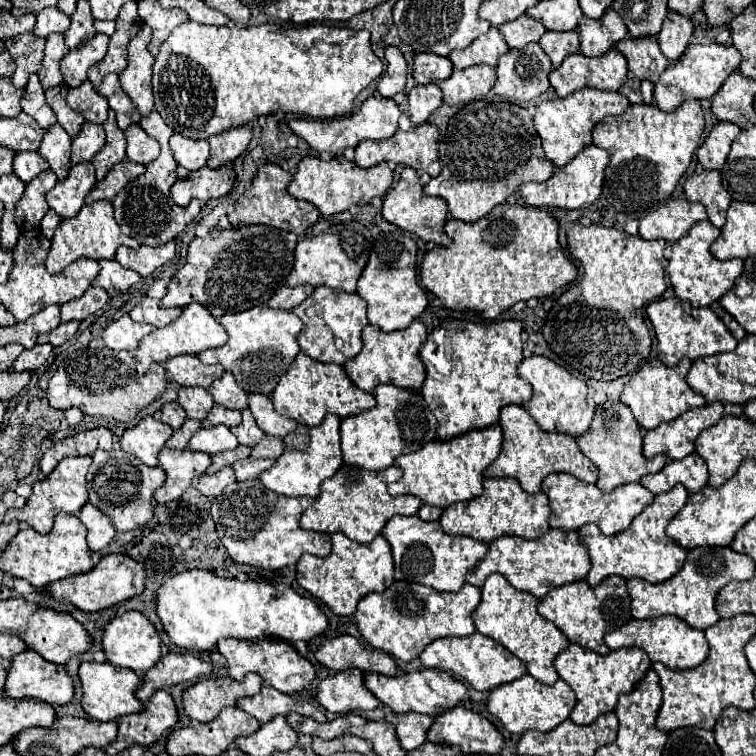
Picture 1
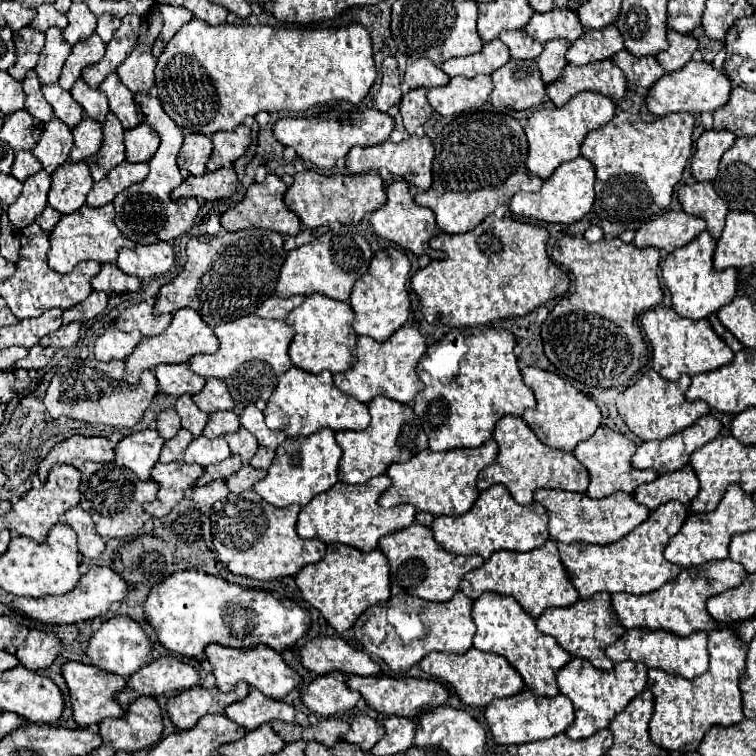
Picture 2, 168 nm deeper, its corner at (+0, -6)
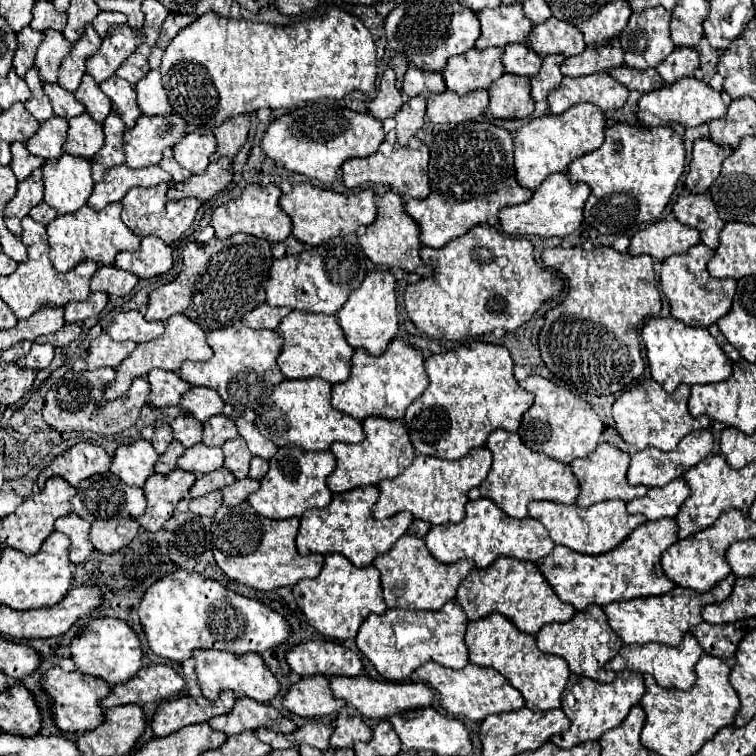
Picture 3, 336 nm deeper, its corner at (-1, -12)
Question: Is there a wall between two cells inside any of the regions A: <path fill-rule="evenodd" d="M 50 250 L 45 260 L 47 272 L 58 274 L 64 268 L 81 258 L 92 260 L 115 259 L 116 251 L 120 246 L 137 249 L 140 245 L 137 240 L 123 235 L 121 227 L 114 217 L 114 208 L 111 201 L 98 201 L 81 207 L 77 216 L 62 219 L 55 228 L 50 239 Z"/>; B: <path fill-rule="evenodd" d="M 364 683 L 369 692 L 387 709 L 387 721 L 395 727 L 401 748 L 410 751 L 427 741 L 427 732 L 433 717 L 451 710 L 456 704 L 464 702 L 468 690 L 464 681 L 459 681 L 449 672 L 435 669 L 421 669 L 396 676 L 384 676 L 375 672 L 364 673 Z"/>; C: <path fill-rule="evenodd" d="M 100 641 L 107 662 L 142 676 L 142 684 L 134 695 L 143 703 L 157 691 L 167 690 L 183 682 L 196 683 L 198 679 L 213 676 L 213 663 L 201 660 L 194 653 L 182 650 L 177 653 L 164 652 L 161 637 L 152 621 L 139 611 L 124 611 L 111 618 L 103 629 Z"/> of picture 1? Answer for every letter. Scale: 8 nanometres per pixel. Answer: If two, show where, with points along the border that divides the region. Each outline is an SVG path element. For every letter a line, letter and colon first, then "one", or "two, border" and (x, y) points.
A: one
B: two, border (387, 710), (389, 709), (394, 713), (425, 713), (432, 717)
C: two, border (163, 651), (156, 662), (141, 675)

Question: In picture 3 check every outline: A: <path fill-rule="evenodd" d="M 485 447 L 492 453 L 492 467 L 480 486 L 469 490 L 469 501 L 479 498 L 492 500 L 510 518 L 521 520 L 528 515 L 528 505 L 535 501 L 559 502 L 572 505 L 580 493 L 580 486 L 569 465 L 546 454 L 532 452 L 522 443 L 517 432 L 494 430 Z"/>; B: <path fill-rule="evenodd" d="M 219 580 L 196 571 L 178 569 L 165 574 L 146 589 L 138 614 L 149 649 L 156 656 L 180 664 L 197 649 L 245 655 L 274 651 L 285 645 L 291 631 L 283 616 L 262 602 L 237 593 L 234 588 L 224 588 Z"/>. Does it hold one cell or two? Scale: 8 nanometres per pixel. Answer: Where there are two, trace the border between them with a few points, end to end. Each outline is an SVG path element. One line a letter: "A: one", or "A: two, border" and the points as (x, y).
A: one
B: one

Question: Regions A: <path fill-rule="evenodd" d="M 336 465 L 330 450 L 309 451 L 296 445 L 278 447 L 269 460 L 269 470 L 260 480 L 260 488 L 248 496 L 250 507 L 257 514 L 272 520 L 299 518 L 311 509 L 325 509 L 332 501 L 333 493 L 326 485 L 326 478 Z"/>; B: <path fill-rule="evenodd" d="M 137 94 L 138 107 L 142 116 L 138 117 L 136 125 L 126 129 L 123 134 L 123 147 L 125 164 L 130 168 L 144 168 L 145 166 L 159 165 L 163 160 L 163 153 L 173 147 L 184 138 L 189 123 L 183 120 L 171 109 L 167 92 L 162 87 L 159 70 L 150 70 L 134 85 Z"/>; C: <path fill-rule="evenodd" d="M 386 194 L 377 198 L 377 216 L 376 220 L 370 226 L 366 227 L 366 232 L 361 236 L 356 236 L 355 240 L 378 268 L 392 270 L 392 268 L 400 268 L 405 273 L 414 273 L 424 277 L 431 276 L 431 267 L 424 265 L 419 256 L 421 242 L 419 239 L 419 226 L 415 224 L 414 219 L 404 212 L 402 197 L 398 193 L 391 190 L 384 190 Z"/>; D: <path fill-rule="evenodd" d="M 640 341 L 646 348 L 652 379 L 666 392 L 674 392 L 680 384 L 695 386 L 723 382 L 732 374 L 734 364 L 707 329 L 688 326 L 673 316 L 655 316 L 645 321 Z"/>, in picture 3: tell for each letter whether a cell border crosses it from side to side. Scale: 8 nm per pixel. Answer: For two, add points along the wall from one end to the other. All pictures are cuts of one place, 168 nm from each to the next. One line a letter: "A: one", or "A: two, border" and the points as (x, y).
A: one
B: two, border (172, 111), (168, 114), (142, 114)
C: one
D: one

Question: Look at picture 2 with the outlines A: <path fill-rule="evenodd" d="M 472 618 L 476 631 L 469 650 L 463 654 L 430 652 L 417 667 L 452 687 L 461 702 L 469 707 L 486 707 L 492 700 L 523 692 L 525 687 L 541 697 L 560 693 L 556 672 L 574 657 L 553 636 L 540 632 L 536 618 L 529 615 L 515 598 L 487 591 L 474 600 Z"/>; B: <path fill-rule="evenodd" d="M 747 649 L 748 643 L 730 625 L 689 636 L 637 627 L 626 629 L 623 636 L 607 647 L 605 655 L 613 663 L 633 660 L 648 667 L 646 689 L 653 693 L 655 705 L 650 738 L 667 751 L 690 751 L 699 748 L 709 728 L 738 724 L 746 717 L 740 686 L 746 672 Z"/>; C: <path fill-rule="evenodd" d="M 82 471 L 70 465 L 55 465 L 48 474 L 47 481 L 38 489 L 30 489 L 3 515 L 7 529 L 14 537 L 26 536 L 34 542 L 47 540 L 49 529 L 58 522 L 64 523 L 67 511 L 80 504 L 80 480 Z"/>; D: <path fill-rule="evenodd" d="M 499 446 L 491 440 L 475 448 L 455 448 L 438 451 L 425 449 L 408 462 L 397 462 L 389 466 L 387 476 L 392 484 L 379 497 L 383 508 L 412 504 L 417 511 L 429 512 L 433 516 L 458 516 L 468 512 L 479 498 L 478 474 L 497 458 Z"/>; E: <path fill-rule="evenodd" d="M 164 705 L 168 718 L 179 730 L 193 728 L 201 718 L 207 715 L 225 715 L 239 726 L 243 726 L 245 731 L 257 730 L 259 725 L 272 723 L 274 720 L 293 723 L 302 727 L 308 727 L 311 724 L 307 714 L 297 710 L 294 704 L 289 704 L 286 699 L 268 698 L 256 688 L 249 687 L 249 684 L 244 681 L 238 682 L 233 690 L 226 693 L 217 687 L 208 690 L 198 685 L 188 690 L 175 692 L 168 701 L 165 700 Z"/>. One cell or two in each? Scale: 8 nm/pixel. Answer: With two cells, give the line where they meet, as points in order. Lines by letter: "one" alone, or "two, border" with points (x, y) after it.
A: two, border (472, 647), (498, 653), (521, 676), (525, 686)
B: two, border (708, 633), (708, 665), (699, 675), (689, 679), (655, 667), (648, 669)
C: one
D: one
E: two, border (250, 687), (247, 695), (242, 699), (233, 701), (224, 708), (224, 714)

